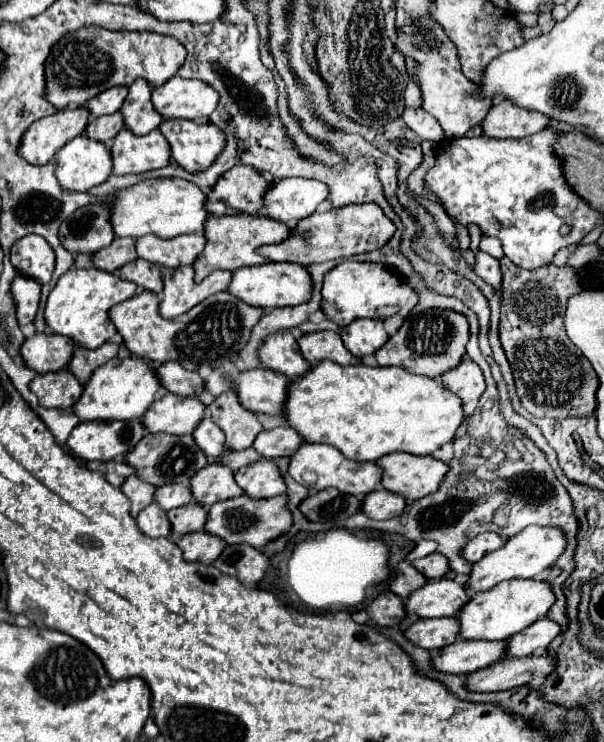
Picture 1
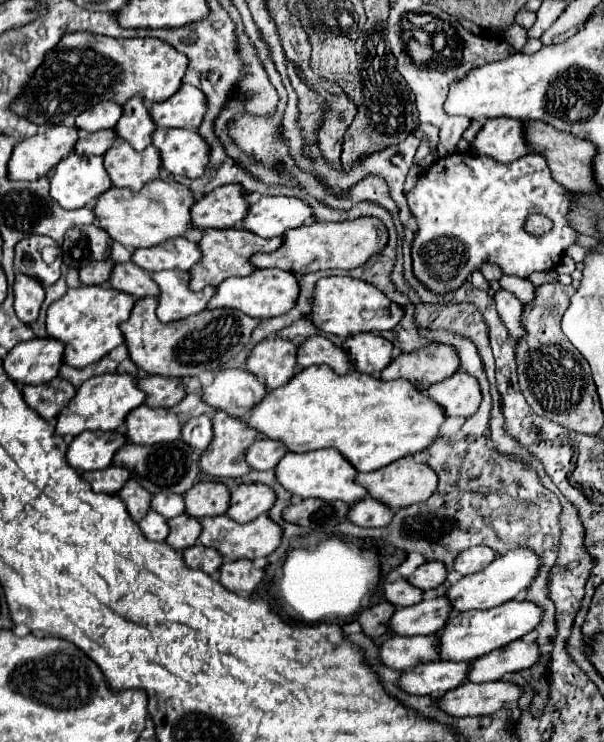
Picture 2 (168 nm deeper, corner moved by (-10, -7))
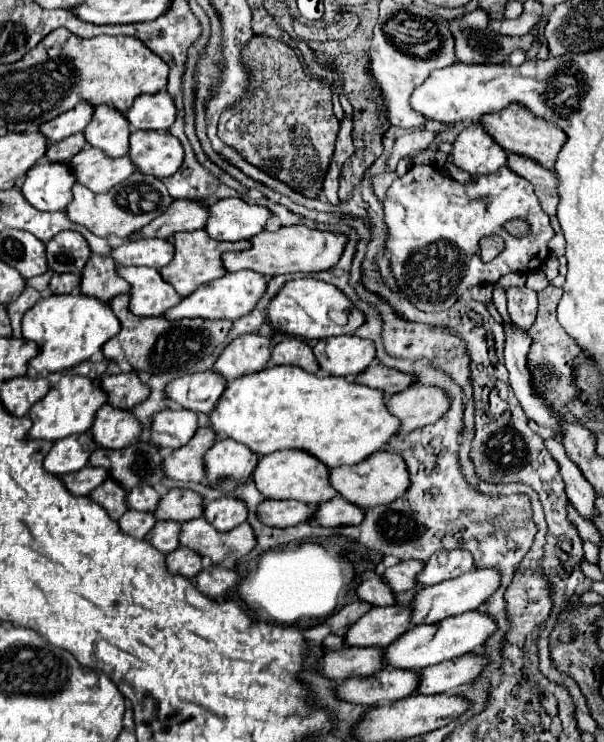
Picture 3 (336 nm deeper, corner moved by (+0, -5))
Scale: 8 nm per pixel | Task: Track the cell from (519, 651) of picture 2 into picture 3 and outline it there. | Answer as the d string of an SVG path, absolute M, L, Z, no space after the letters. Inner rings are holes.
M467 654L461 658L453 658L449 662L441 662L437 666L427 666L419 672L417 694L449 694L453 692L453 688L469 684L469 680L477 678L485 664L485 658L477 654Z

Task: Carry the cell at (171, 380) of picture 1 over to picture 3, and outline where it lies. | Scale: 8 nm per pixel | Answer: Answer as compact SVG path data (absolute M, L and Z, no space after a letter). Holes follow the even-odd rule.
M135 372L117 374L117 376L105 374L99 380L99 386L105 392L109 392L109 404L113 408L121 408L121 410L129 410L149 396L149 388L139 380L139 376Z

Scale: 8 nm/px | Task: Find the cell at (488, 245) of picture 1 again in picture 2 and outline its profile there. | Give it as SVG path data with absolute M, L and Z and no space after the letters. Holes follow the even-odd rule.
M501 276L501 280L499 280L499 284L505 288L505 290L509 290L509 292L513 292L521 302L527 302L531 296L533 296L533 284L529 282L529 280L523 280L523 278L517 278L517 276Z

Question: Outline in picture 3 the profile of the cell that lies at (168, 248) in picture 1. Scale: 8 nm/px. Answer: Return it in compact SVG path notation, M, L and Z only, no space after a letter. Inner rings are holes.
M139 238L127 240L119 248L111 250L111 256L121 266L151 266L161 268L173 260L173 244L169 240Z

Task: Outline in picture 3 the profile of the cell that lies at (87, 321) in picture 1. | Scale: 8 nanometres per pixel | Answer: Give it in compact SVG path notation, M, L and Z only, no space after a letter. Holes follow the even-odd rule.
M83 294L45 296L33 308L29 308L21 322L23 338L37 342L39 354L29 360L29 368L35 372L63 372L89 360L101 346L113 338L121 326L107 302L89 298Z

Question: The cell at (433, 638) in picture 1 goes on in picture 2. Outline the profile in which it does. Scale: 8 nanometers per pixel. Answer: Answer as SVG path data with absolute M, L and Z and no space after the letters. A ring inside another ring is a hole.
M439 634L415 636L415 638L393 636L381 646L381 660L387 666L403 672L425 662L435 662L439 660L437 640L439 640Z

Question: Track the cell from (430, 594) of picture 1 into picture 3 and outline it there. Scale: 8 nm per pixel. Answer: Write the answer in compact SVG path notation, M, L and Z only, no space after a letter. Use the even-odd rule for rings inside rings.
M409 606L371 608L363 618L359 618L357 624L345 632L345 646L385 648L411 628L409 616Z

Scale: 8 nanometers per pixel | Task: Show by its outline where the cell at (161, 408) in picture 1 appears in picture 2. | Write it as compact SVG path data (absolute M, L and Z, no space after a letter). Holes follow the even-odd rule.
M143 404L127 416L125 428L127 438L133 444L159 444L177 440L183 422L179 422L179 416L167 408L151 408Z

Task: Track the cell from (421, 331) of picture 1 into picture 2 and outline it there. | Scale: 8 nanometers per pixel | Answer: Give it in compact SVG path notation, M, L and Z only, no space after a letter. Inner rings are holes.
M431 342L425 348L415 352L401 352L393 362L383 370L381 380L405 378L415 384L417 390L427 390L431 384L453 376L459 370L459 354L455 346Z

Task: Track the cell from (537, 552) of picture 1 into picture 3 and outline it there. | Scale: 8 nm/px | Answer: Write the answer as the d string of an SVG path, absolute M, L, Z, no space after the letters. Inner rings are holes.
M483 568L483 570L465 572L453 580L445 580L445 582L439 582L435 586L425 586L409 602L411 622L413 622L413 626L415 624L433 624L433 622L441 622L449 616L457 616L457 614L475 610L497 590L497 586L499 586L499 574L493 568L491 570Z

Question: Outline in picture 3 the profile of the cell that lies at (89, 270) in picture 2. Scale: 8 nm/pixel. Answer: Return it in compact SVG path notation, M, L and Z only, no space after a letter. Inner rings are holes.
M53 274L49 288L53 294L71 294L79 288L79 274Z

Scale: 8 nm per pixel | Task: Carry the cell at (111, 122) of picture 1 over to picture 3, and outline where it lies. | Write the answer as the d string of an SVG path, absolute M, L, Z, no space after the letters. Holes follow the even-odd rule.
M73 134L73 136L65 138L65 140L51 142L51 144L47 146L45 158L47 158L49 162L61 162L61 164L65 164L65 162L69 162L69 158L71 158L73 154L77 154L85 144L87 144L87 142L85 142L83 134Z

